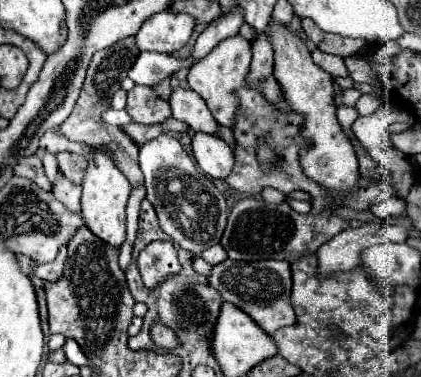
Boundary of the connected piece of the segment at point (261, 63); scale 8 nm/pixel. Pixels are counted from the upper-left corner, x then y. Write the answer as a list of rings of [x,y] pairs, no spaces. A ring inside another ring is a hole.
[[[263,33],[263,35],[255,41],[255,45],[253,45],[251,73],[249,73],[249,77],[247,77],[249,87],[257,89],[259,79],[269,77],[271,71],[273,71],[273,49],[271,49],[271,43],[269,43],[267,35]]]

